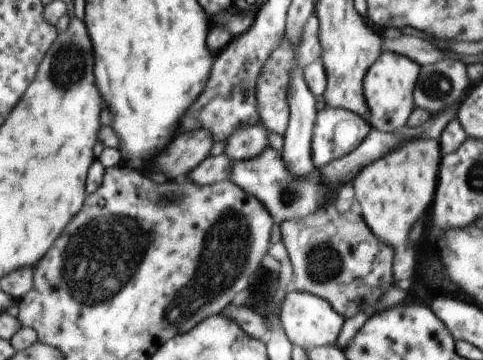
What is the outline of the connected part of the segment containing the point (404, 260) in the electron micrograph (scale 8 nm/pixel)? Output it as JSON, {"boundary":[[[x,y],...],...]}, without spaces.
{"boundary":[[[433,138],[407,140],[369,165],[363,166],[350,181],[354,191],[353,199],[363,203],[363,221],[369,231],[375,231],[375,235],[379,235],[383,243],[391,243],[391,247],[395,247],[395,253],[399,251],[399,255],[395,255],[393,267],[394,285],[403,279],[411,280],[415,273],[414,245],[409,245],[407,233],[433,199],[435,175],[438,175],[437,167],[441,167],[439,146],[440,143]]]}

